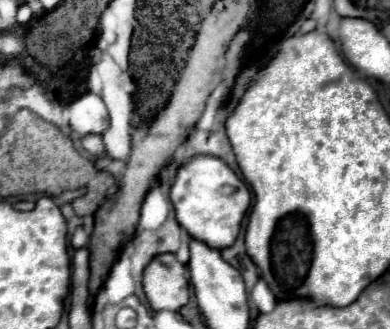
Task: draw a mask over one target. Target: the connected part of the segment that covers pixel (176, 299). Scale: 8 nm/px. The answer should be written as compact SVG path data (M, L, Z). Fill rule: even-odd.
M172 253L156 257L144 271L144 293L154 311L178 311L188 303L188 269Z

